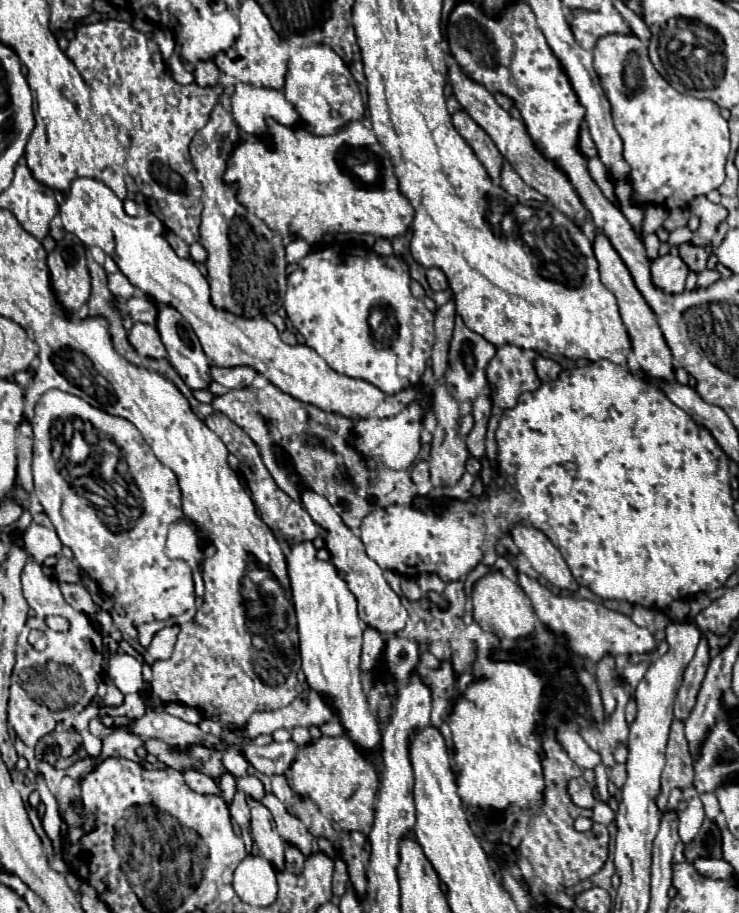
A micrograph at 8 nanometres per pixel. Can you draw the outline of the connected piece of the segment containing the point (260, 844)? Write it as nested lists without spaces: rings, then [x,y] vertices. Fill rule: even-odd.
[[[250,801],[252,817],[250,817],[250,829],[254,837],[254,845],[262,853],[264,859],[268,859],[276,869],[284,869],[284,849],[286,843],[280,839],[270,811],[260,801]]]

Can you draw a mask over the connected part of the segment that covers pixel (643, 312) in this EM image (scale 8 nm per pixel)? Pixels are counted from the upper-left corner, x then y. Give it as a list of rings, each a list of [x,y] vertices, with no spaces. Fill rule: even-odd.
[[[596,235],[594,239],[594,255],[600,263],[600,275],[602,275],[602,283],[614,293],[616,301],[618,301],[618,309],[620,309],[620,317],[628,329],[628,335],[632,339],[632,353],[638,361],[640,371],[654,381],[668,381],[672,377],[672,369],[674,369],[674,357],[664,341],[664,335],[658,327],[656,315],[654,311],[648,307],[646,299],[638,293],[638,289],[634,287],[626,265],[620,261],[620,257],[616,255],[616,251],[612,249],[612,245],[608,243],[608,239],[604,235]]]

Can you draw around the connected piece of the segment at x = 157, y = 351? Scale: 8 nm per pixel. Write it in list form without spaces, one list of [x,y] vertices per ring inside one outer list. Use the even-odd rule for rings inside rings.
[[[134,323],[130,329],[130,343],[148,357],[166,357],[166,349],[160,341],[158,329],[156,325],[148,325],[148,323]]]

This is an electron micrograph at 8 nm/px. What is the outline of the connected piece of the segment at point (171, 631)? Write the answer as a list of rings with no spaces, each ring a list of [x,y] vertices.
[[[164,627],[162,631],[158,631],[154,635],[154,639],[150,641],[150,645],[144,649],[148,659],[152,659],[152,661],[168,659],[172,655],[176,635],[178,635],[178,627]]]

